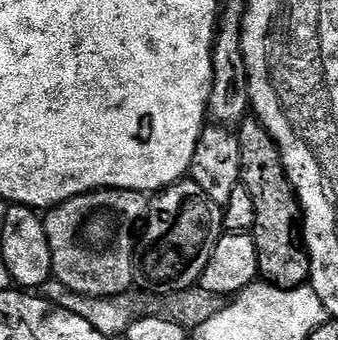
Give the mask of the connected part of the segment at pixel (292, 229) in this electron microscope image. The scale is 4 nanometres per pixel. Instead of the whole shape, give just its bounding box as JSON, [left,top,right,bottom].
[238,116,312,290]

